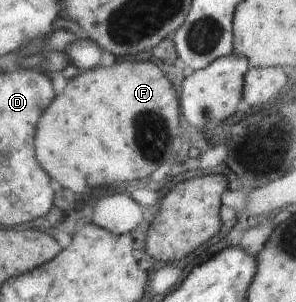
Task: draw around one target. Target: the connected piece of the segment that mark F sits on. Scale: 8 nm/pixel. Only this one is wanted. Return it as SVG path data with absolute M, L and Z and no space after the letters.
M116 61L110 66L99 66L95 69L84 70L81 74L67 80L67 85L63 89L63 93L59 93L53 103L47 107L47 111L41 115L39 125L37 125L37 135L35 135L35 151L37 151L37 159L41 163L41 167L45 169L55 181L59 181L63 187L72 192L83 194L97 189L101 183L105 181L135 181L135 179L145 179L155 173L157 167L161 167L163 163L173 160L175 153L175 140L184 136L184 132L179 126L179 108L180 101L177 99L177 94L173 85L167 78L167 74L158 66L148 61Z

